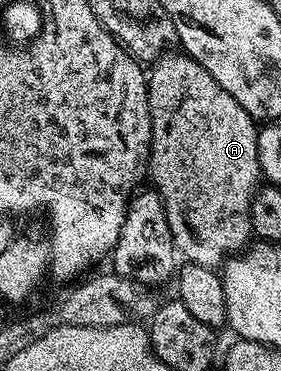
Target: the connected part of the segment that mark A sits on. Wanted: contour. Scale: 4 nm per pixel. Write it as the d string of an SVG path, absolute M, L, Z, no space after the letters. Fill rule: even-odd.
M164 52L158 59L150 63L149 73L147 74L147 95L149 96L149 112L151 113L149 178L155 181L153 189L163 202L165 216L169 220L169 232L175 241L176 251L186 261L193 264L219 268L222 267L228 258L240 253L253 238L251 229L251 199L255 197L257 187L261 182L259 157L257 156L259 126L255 119L249 116L249 112L245 112L245 108L241 108L241 104L237 104L237 100L233 100L233 96L229 96L229 92L225 92L225 88L221 88L221 84L217 84L217 80L213 80L213 76L209 76L209 72L205 72L205 68L201 68L201 64L197 64L197 60L193 60L186 52L173 53L175 52Z

